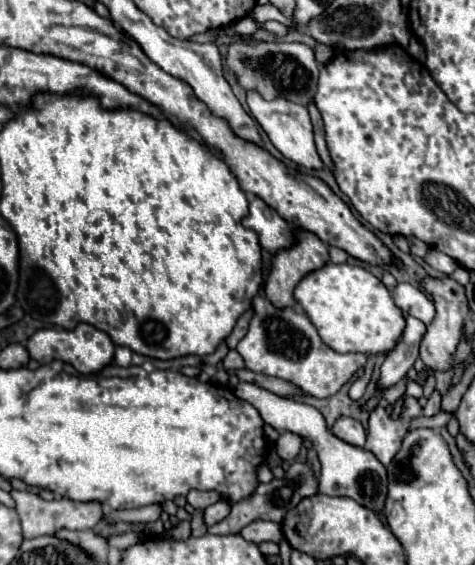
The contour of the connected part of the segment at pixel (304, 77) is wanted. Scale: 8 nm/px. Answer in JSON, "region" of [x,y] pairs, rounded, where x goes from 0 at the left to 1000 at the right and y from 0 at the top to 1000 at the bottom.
{"region":[[[556,71],[556,74],[501,74],[480,85],[476,103],[484,124],[497,131],[514,159],[543,159],[556,173],[594,170],[602,177],[644,188],[657,181],[669,152],[669,110],[661,88],[644,78],[598,74],[598,71]]]}

